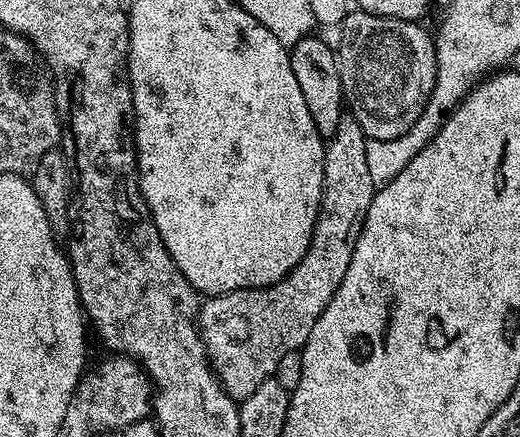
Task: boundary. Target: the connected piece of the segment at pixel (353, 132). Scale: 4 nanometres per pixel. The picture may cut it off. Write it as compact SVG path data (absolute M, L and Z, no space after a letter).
M350 116L343 117L337 124L337 132L326 139L323 151L323 195L309 248L303 259L280 282L252 290L216 294L200 305L197 319L199 337L207 349L211 369L219 377L219 383L230 398L242 400L253 396L260 384L274 375L283 355L294 350L302 351L309 340L309 332L313 332L313 324L317 324L317 316L325 312L325 304L333 300L333 292L337 292L341 280L345 280L349 260L353 260L353 248L357 248L357 236L361 236L363 221L377 189L373 184L373 176L369 176L369 164L365 164L368 141L361 124L357 124L357 120Z

